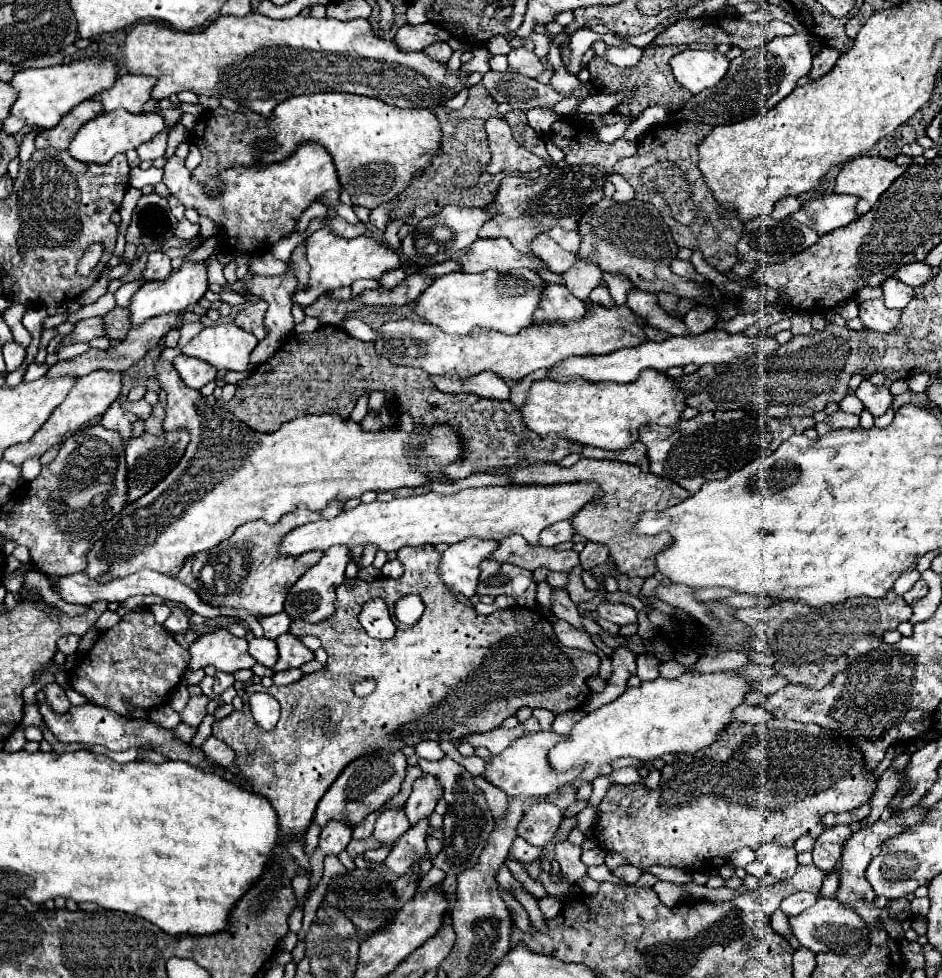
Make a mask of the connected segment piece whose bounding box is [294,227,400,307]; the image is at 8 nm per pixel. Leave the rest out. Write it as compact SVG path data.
M322 227L308 239L308 263L310 263L310 283L308 283L310 289L300 291L294 297L294 301L302 307L312 305L312 301L316 301L328 289L352 285L356 279L380 279L382 273L400 269L400 253L372 237L362 235L356 239L344 239L338 237L330 227Z

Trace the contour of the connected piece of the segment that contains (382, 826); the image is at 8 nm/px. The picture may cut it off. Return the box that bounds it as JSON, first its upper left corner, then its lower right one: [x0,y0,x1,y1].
[374,807,410,845]

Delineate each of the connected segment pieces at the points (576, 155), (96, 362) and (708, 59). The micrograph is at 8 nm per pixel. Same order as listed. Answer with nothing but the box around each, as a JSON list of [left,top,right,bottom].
[[552,117,638,173],[46,313,180,379],[670,49,730,93]]

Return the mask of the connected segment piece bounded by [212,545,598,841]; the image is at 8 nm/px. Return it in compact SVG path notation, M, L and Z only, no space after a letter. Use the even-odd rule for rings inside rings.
M434 545L404 547L398 551L398 559L404 565L402 577L380 577L372 583L356 579L354 585L342 583L340 589L336 589L336 613L332 617L322 623L306 623L300 619L292 621L292 635L300 637L302 633L312 633L322 641L322 649L328 653L328 665L326 671L304 675L292 685L272 685L270 689L264 689L280 703L282 709L280 721L272 731L258 727L248 705L250 695L262 691L262 685L246 687L242 695L242 711L232 711L228 717L214 721L212 735L222 739L236 751L240 775L250 783L250 789L274 803L280 821L280 841L306 831L326 789L336 781L342 769L360 755L376 749L400 751L404 745L414 747L426 739L456 743L464 735L486 733L500 727L502 721L514 715L520 707L544 707L552 713L564 713L584 705L588 697L586 679L598 675L598 655L564 647L556 639L552 623L536 609L512 607L494 611L490 615L478 615L474 607L456 601L456 597L450 595L450 591L442 583L438 575L440 557L442 555ZM416 593L426 605L422 619L416 625L404 625L398 619L392 619L396 625L396 635L392 639L372 639L360 625L358 613L368 599L380 597L386 601L388 609L394 611L394 601L404 595ZM358 679L374 679L376 689L368 697L356 697L352 685Z

